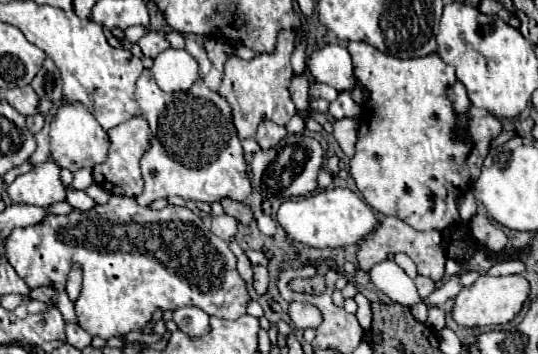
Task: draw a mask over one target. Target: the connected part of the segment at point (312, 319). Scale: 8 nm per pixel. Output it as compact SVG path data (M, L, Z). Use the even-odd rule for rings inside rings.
M291 302L289 304L289 318L295 324L295 328L305 330L305 328L317 328L321 322L319 310L307 302Z

